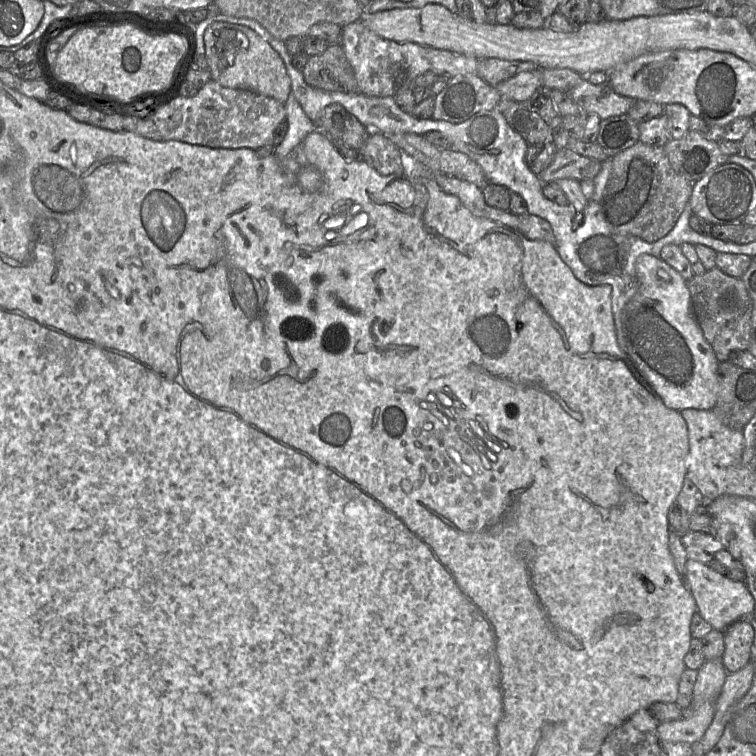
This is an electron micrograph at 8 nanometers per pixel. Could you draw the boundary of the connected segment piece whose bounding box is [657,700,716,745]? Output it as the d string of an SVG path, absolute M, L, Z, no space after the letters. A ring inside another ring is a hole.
M716 701L705 702L698 708L691 708L685 716L676 721L659 723L657 736L663 742L686 742L693 744L699 741L709 728L714 718Z

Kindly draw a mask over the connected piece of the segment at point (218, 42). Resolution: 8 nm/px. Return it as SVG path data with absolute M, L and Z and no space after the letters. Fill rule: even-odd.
M223 21L211 23L204 32L205 56L211 79L234 89L250 90L285 104L291 81L278 53L249 28Z

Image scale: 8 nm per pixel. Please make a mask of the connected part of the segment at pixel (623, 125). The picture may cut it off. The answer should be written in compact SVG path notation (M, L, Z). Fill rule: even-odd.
M627 114L601 120L597 143L612 158L639 141L639 125Z

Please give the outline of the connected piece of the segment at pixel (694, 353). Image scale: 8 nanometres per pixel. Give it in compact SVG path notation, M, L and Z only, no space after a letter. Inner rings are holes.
M642 254L637 258L635 269L639 288L621 314L630 359L667 408L679 412L684 409L713 409L719 392L718 365L720 362L698 323L687 280L660 257L649 254Z

